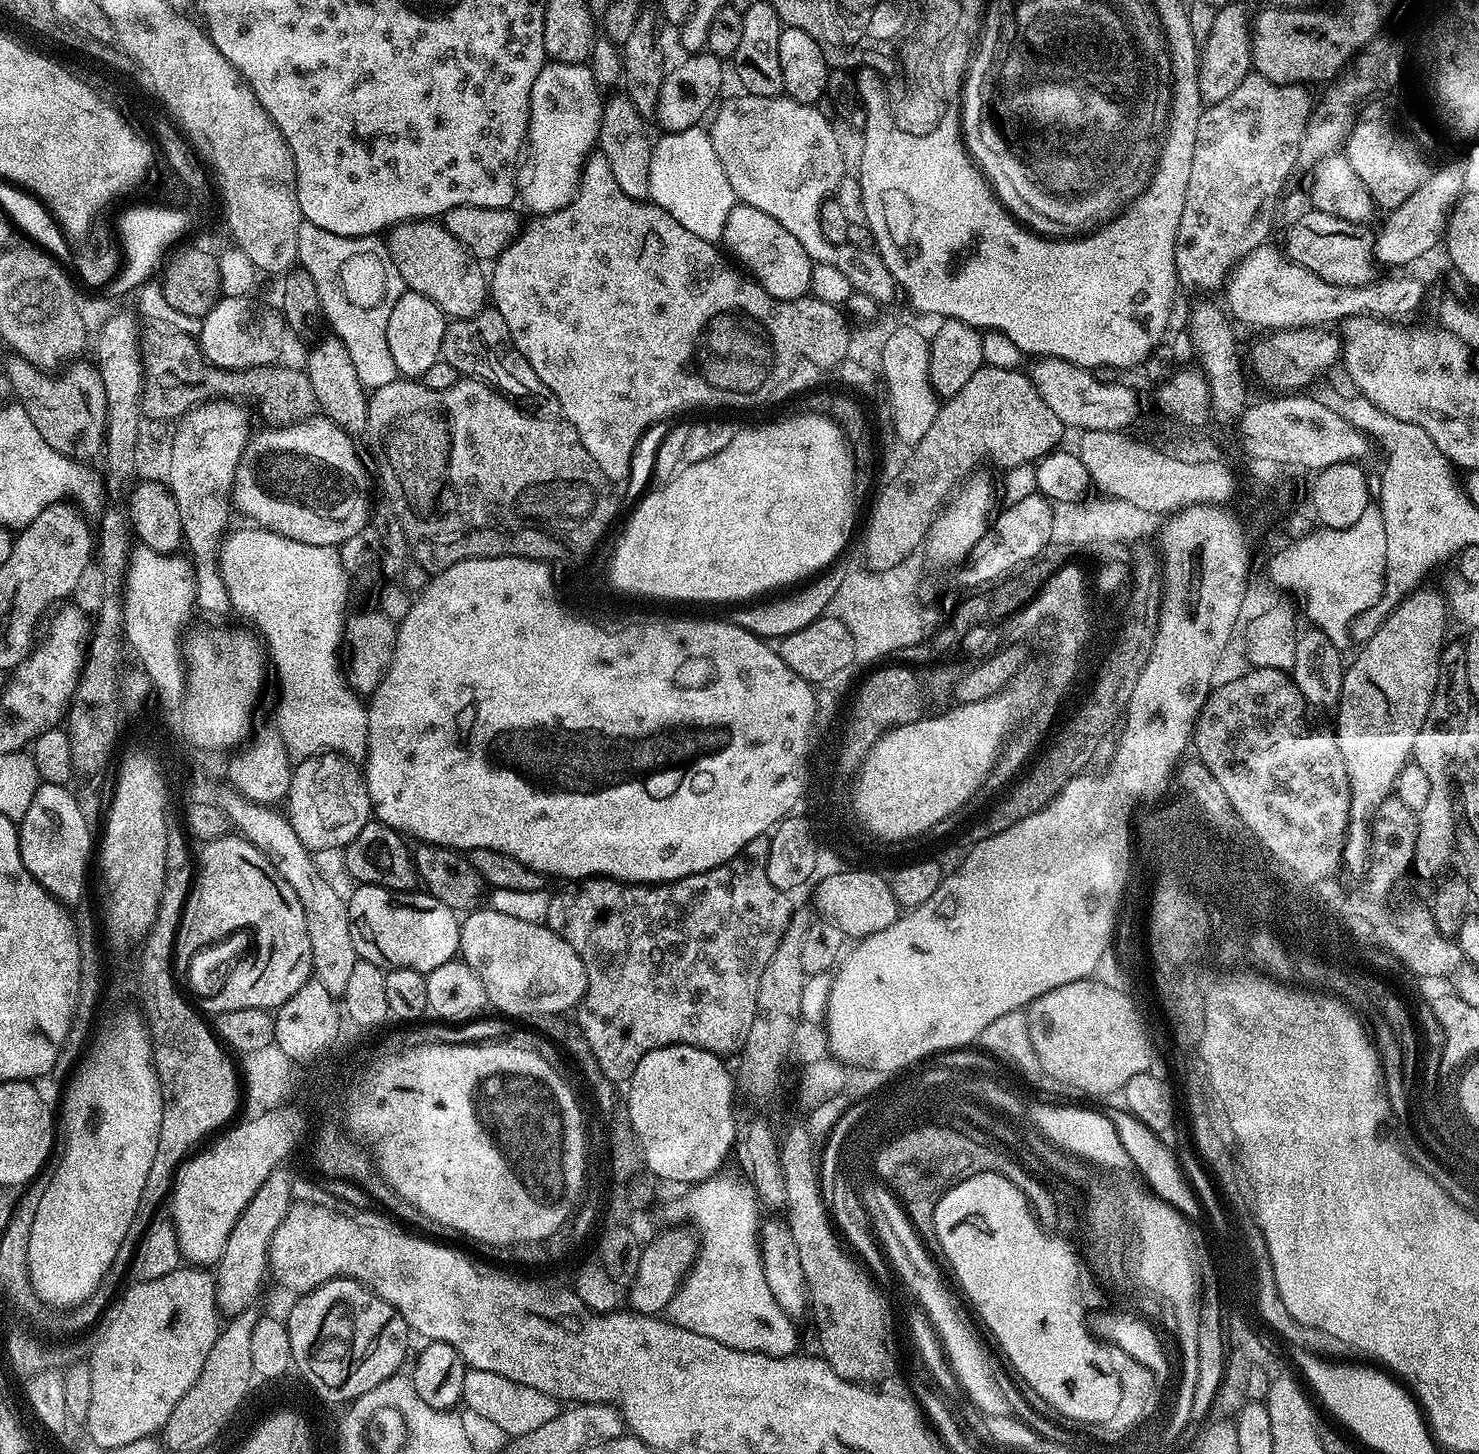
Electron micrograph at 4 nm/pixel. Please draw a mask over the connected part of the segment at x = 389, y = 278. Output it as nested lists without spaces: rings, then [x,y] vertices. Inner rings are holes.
[[[301,222],[298,226],[299,263],[314,280],[323,319],[332,323],[332,328],[336,331],[333,332],[335,339],[343,345],[357,370],[358,382],[366,390],[386,386],[386,382],[394,382],[398,378],[394,358],[390,358],[386,342],[386,322],[390,322],[390,310],[394,310],[394,302],[398,302],[401,289],[396,288],[398,277],[395,271],[390,270],[389,261],[385,259],[387,256],[387,243],[376,236],[339,236],[307,222]]]

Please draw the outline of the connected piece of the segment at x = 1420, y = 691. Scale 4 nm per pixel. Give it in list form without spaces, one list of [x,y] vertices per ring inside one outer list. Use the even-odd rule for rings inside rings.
[[[1421,586],[1416,591],[1409,593],[1407,597],[1396,609],[1385,618],[1382,626],[1379,627],[1374,638],[1370,638],[1365,644],[1359,645],[1356,657],[1353,658],[1344,670],[1344,681],[1342,682],[1342,690],[1340,691],[1340,702],[1334,709],[1336,715],[1336,728],[1334,727],[1334,735],[1336,737],[1336,748],[1342,754],[1344,759],[1344,769],[1348,775],[1348,830],[1344,833],[1344,854],[1342,864],[1345,869],[1352,872],[1363,873],[1369,864],[1370,853],[1372,850],[1372,841],[1374,832],[1370,825],[1377,819],[1380,808],[1396,791],[1396,783],[1398,782],[1398,774],[1402,774],[1402,770],[1412,760],[1412,751],[1414,750],[1415,740],[1418,738],[1419,730],[1426,719],[1427,710],[1434,698],[1435,687],[1438,686],[1438,670],[1440,669],[1440,656],[1446,645],[1444,631],[1448,628],[1448,604],[1444,601],[1444,596],[1440,592],[1435,592],[1432,588]]]

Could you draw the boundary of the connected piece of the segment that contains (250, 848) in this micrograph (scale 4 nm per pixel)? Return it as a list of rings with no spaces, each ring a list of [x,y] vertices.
[[[229,834],[218,838],[217,840],[207,841],[203,845],[204,848],[198,852],[198,859],[194,864],[194,875],[192,878],[192,889],[188,891],[188,897],[184,903],[182,910],[182,918],[180,925],[176,931],[176,943],[174,945],[174,968],[184,968],[186,958],[182,954],[190,954],[198,944],[204,944],[208,940],[232,940],[234,948],[230,950],[238,950],[238,952],[248,952],[246,954],[246,992],[242,1002],[238,1002],[238,1010],[250,1010],[251,1008],[267,1008],[275,1010],[280,1008],[294,994],[298,994],[298,990],[313,975],[312,971],[312,951],[310,950],[310,934],[306,930],[306,914],[302,910],[302,902],[298,902],[298,894],[294,894],[294,886],[290,886],[290,882],[286,882],[286,878],[282,878],[282,874],[278,874],[278,870],[274,870],[274,866],[270,866],[270,862],[260,851],[244,839],[240,834]]]

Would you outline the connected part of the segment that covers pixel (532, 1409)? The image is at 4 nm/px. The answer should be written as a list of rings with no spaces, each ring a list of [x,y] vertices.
[[[467,1369],[463,1380],[463,1396],[463,1403],[467,1409],[491,1420],[509,1437],[521,1436],[530,1430],[536,1430],[543,1423],[550,1422],[560,1411],[559,1403],[552,1396],[489,1371]]]

